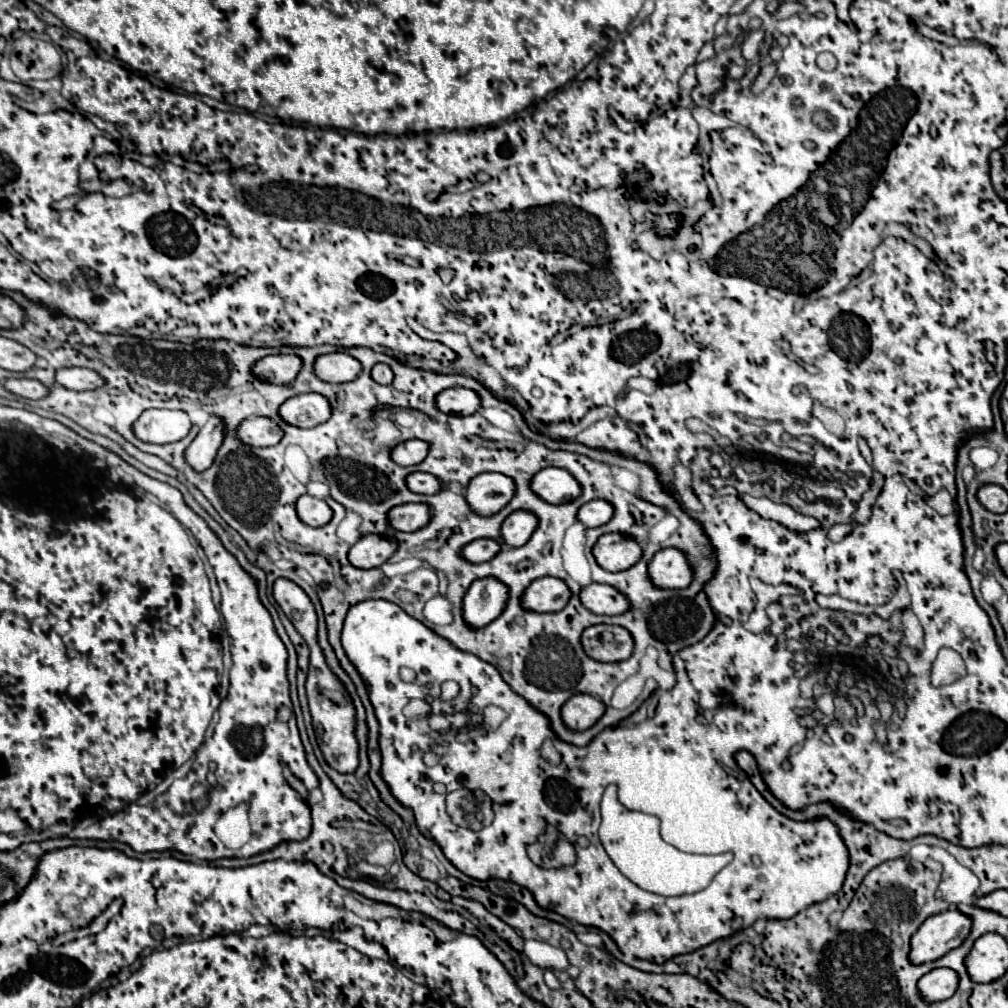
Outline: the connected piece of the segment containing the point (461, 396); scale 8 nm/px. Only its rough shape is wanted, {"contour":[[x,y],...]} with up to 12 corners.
{"contour":[[448,388],[436,404],[446,414],[474,414],[482,408],[478,392]]}

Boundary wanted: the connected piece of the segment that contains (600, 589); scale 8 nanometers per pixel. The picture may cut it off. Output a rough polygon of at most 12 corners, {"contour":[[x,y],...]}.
{"contour":[[608,584],[582,588],[582,604],[594,614],[618,616],[628,598]]}

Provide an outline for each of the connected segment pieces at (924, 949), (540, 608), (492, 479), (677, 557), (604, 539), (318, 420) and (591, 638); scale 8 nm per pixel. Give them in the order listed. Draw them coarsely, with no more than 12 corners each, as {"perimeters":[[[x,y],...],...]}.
{"perimeters":[[[958,908],[930,916],[912,936],[914,964],[958,948],[972,918]],[[534,580],[522,606],[536,612],[558,612],[572,592],[564,580]],[[500,472],[478,474],[466,500],[480,516],[502,510],[516,482]],[[664,548],[650,562],[658,588],[688,588],[694,570],[678,548]],[[604,534],[596,562],[622,572],[642,558],[642,546],[624,534]],[[318,392],[298,394],[280,408],[282,418],[314,428],[332,416]],[[596,624],[582,634],[598,662],[632,656],[634,638],[622,626]]]}

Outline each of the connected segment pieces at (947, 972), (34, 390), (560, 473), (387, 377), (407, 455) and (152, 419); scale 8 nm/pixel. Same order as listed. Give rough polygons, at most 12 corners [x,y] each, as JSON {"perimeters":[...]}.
{"perimeters":[[[934,968],[918,980],[926,1000],[946,1000],[958,988],[952,968]],[[10,378],[6,390],[38,400],[48,396],[40,380]],[[564,468],[534,476],[534,492],[546,502],[578,498],[582,486]],[[376,364],[372,378],[378,384],[392,384],[394,372],[388,364]],[[406,440],[394,448],[392,460],[400,466],[420,464],[430,444]],[[146,410],[134,424],[144,442],[182,440],[192,422],[182,410]]]}

